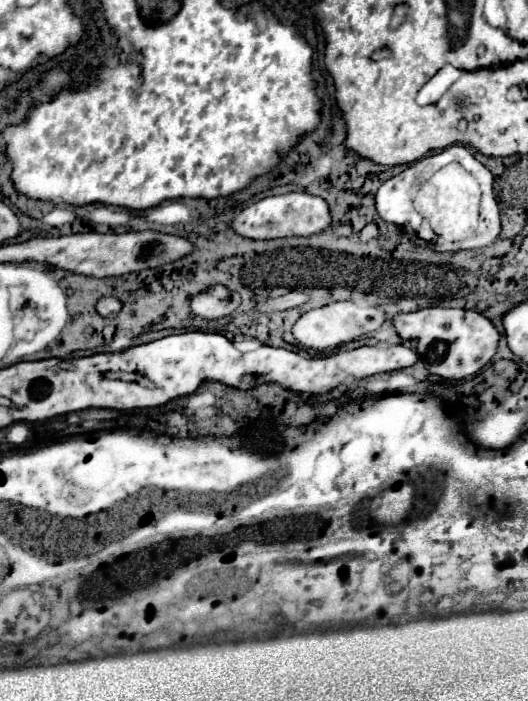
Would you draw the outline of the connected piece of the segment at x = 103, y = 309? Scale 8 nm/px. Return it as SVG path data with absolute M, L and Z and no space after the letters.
M104 296L104 298L100 298L98 304L96 304L96 310L98 310L102 316L108 316L110 312L120 312L120 308L122 308L120 300L116 300L116 298L112 298L112 296Z

